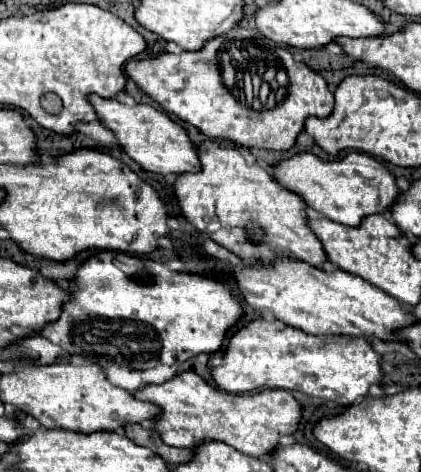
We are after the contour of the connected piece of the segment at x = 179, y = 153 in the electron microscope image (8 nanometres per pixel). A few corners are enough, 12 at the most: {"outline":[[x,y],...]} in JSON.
{"outline":[[88,95],[124,153],[154,173],[196,173],[186,129],[142,103]]}

